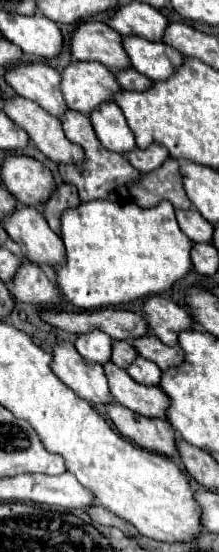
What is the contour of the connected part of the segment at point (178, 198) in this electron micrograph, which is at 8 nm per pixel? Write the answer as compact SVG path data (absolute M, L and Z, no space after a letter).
M167 158L161 168L141 176L135 182L129 182L129 192L141 208L157 204L161 198L169 200L175 208L189 208L191 202L185 196L185 190L181 186L181 176L179 176L179 166L177 160Z

